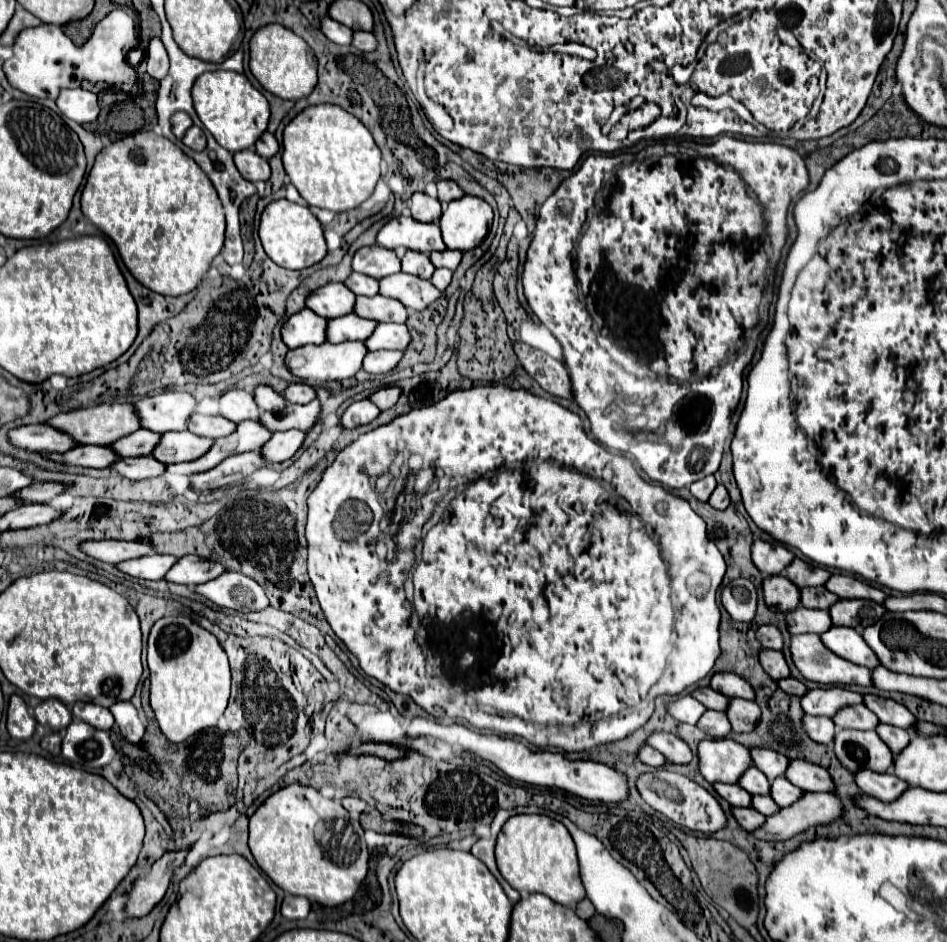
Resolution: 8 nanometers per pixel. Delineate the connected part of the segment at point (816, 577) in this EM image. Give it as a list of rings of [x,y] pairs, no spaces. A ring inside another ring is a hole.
[[[796,557],[784,571],[784,575],[794,581],[794,585],[802,587],[812,587],[812,585],[824,585],[830,577],[830,573],[822,567],[818,567],[816,563],[808,561],[808,559],[800,559]]]

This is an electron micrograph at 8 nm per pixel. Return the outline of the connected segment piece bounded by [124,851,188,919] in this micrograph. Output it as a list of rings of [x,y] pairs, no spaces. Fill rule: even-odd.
[[[172,851],[166,853],[164,857],[160,857],[152,869],[150,875],[140,877],[134,881],[134,885],[128,891],[128,901],[124,905],[124,913],[130,919],[138,919],[144,917],[152,911],[152,907],[164,897],[168,885],[170,885],[170,877],[174,867],[184,863],[188,851]]]

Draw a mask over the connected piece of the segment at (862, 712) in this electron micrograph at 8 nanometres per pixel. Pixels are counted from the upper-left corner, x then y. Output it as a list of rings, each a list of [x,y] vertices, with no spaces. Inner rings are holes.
[[[848,705],[846,709],[840,709],[834,717],[832,717],[836,729],[874,729],[880,721],[878,717],[874,717],[874,713],[870,709],[866,709],[864,705]]]

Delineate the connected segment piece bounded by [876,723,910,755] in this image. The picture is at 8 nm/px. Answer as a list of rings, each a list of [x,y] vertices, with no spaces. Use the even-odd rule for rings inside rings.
[[[880,723],[880,725],[878,725],[876,733],[878,733],[878,737],[880,737],[888,747],[890,747],[890,751],[892,751],[894,755],[896,755],[896,753],[900,753],[902,745],[908,745],[908,741],[910,741],[910,737],[908,737],[908,731],[906,731],[906,729],[898,729],[898,727],[884,725],[884,723]]]

